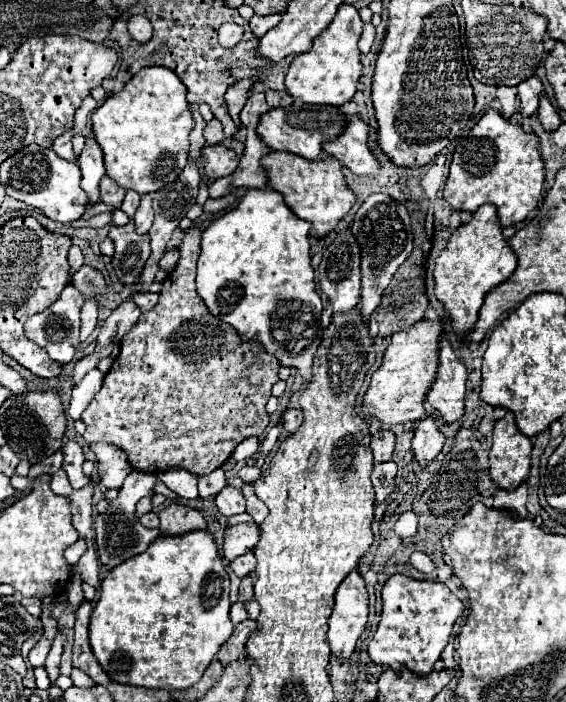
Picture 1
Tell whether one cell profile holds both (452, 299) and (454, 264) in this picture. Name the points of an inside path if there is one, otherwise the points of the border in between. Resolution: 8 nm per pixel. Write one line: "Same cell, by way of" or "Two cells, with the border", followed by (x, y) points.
Same cell, by way of (451, 298)

